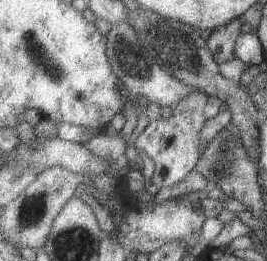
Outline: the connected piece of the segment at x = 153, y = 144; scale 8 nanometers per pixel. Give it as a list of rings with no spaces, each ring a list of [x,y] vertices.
[[[203,91],[192,92],[187,98],[177,103],[163,118],[149,122],[145,131],[135,139],[135,146],[139,154],[146,153],[155,164],[155,172],[151,182],[157,188],[179,184],[186,175],[196,168],[200,159],[198,153],[200,129],[207,118],[204,108],[209,95]]]

